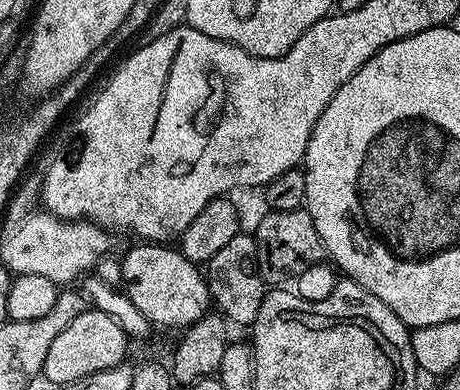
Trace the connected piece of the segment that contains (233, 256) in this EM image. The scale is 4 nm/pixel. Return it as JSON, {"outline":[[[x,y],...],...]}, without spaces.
{"outline":[[[240,233],[207,262],[207,282],[212,306],[230,324],[238,323],[245,329],[252,328],[259,317],[259,305],[263,305],[267,294],[267,284],[259,269],[258,254],[256,238],[252,234]]]}

